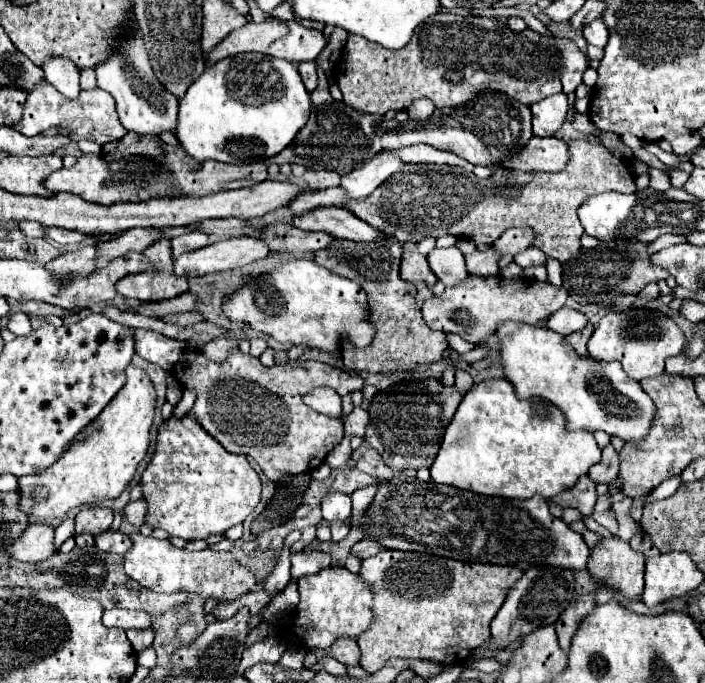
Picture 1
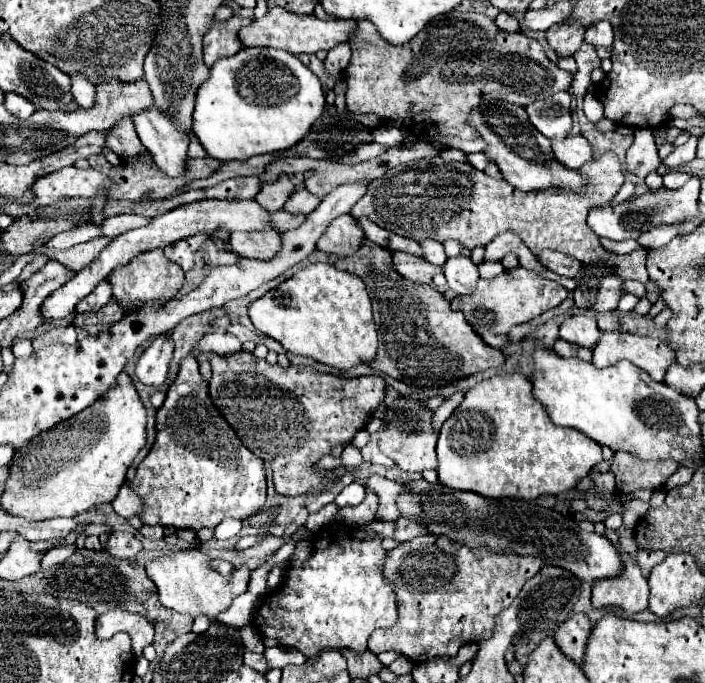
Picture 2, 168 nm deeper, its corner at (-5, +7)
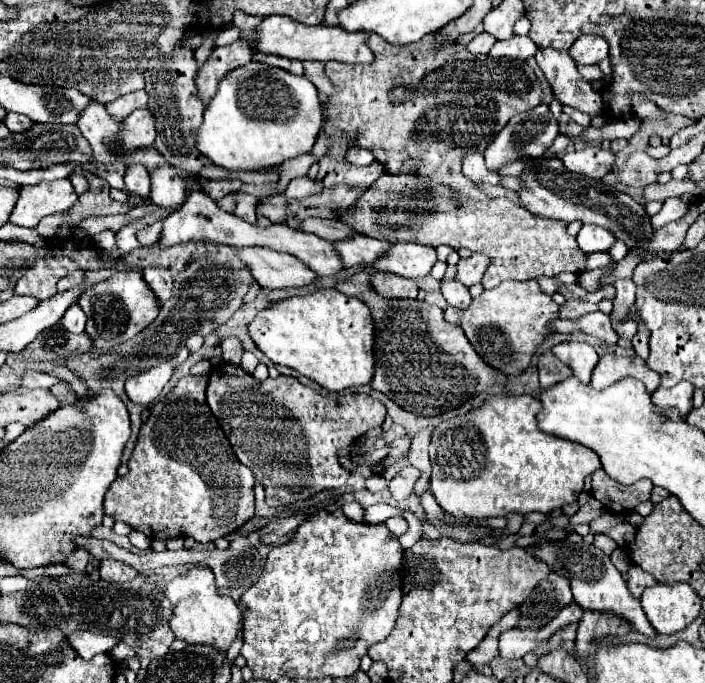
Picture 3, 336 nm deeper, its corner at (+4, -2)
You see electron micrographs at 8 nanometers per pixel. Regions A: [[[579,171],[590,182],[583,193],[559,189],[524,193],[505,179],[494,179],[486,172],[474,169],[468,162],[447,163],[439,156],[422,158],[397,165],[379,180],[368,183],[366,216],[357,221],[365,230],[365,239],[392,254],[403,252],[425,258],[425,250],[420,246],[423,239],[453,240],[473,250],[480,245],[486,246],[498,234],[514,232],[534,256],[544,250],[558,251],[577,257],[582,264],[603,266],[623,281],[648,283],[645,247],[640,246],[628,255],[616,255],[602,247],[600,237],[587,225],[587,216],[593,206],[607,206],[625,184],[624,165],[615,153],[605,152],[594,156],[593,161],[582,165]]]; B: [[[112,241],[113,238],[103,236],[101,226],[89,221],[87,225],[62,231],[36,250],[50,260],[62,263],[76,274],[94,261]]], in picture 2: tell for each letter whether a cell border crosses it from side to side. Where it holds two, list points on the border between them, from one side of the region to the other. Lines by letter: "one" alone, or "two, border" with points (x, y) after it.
A: two, border (364, 216), (383, 228), (402, 236), (414, 238), (419, 242)
B: two, border (102, 236), (94, 237), (63, 250), (45, 246)

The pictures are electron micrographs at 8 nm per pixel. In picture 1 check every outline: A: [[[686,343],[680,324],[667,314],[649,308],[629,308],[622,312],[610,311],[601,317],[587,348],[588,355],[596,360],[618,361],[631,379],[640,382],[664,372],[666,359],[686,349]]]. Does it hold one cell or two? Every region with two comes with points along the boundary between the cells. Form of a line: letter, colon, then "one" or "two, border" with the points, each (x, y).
A: one

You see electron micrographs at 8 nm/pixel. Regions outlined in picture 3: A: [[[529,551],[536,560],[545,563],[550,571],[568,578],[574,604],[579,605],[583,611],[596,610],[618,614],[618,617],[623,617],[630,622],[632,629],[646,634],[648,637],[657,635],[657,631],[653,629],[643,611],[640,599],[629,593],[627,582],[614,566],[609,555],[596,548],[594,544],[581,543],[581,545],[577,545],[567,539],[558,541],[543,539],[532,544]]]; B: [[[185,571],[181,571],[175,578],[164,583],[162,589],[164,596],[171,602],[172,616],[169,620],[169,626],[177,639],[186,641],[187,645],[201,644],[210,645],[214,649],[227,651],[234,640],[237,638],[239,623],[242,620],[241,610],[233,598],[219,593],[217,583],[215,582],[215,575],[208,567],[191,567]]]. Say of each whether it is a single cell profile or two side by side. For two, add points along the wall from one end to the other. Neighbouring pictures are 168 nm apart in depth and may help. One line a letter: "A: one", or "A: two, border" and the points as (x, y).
A: one
B: one

